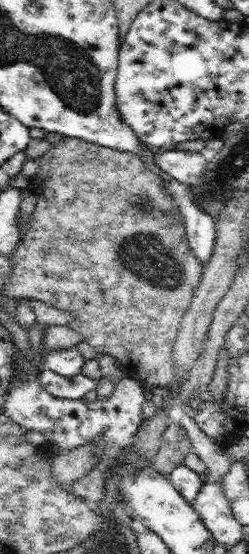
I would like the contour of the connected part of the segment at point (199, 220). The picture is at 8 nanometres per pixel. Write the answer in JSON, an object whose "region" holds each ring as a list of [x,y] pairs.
{"region":[[[164,180],[162,189],[170,193],[176,201],[179,212],[183,214],[186,236],[197,260],[207,266],[215,247],[215,220],[193,201],[191,186],[178,180]]]}

